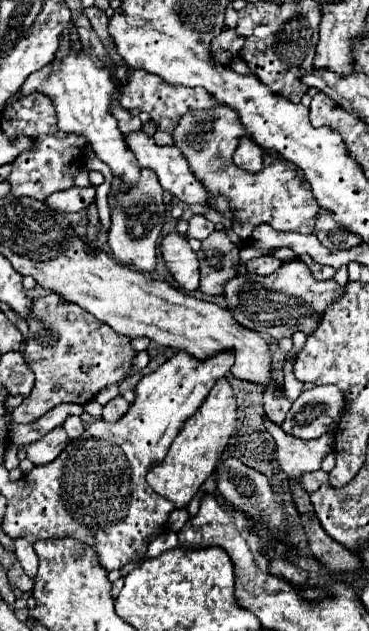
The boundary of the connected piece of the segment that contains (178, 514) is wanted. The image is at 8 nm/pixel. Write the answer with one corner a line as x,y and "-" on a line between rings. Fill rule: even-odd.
176,509
172,515
170,515
170,519
168,519
168,527
172,529
172,531
180,531
184,525
186,525
186,521
190,519
190,513
188,513
188,509

